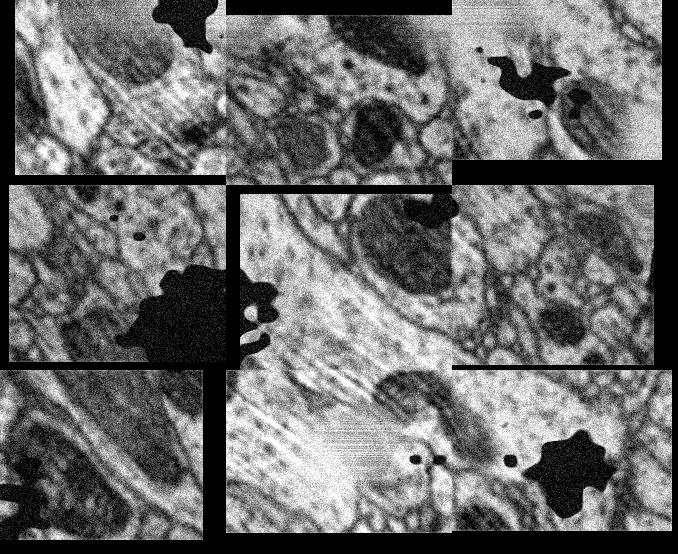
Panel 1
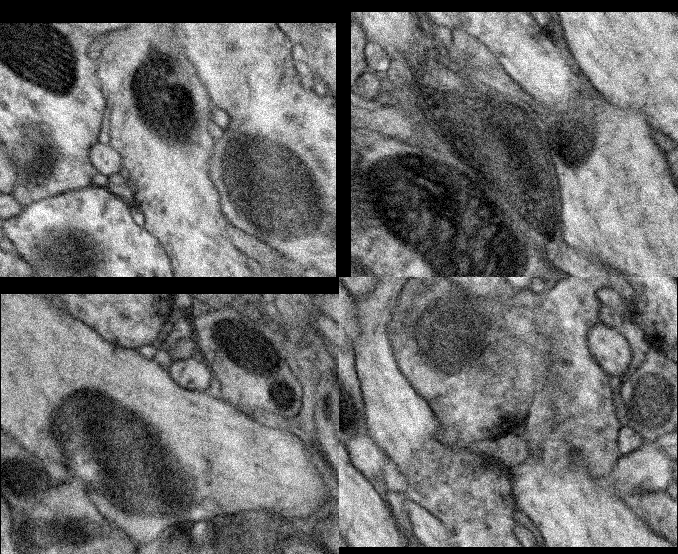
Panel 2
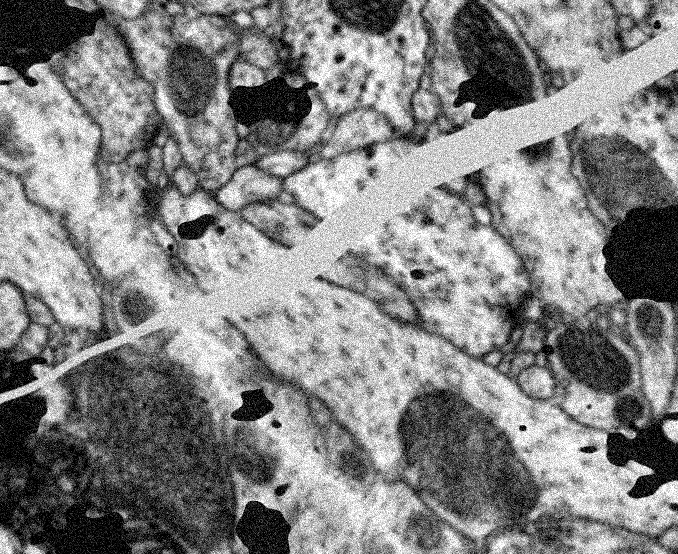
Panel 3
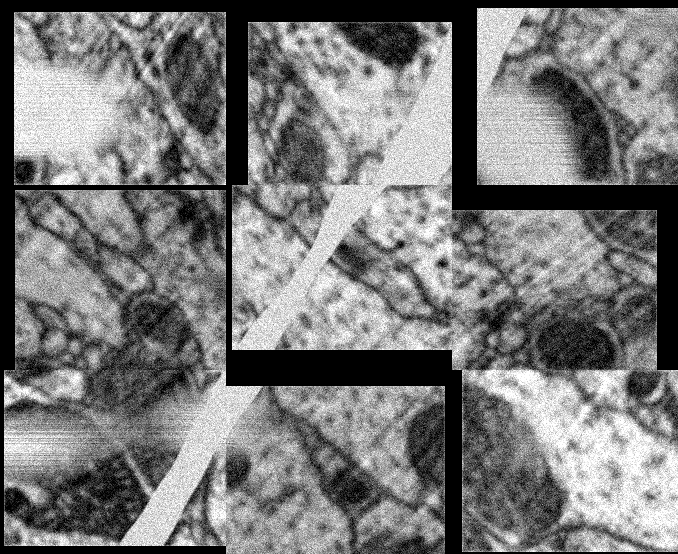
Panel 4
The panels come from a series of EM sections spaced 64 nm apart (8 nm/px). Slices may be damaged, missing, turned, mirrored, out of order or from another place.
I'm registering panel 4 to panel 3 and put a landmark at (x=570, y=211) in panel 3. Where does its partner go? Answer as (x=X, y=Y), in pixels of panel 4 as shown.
(x=567, y=233)

